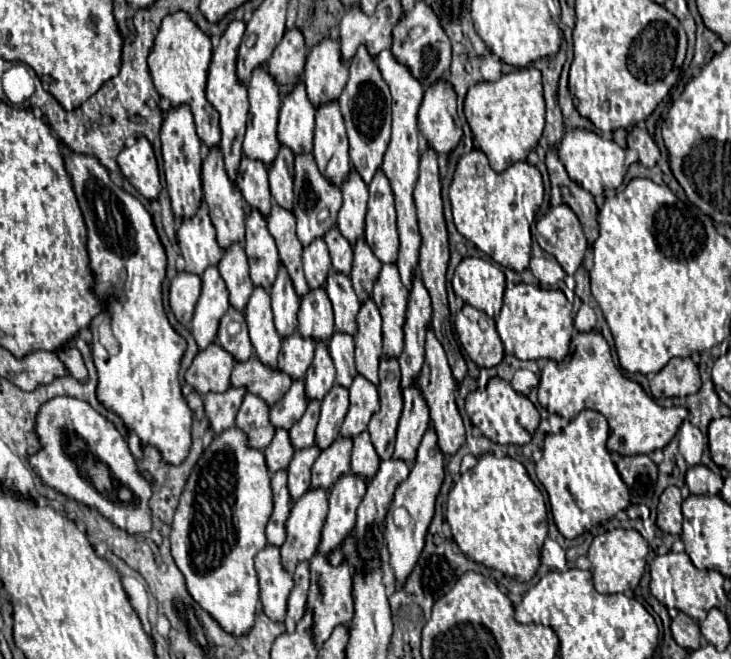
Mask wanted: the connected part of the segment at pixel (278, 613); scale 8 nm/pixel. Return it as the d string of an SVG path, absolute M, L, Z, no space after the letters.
M268 544L256 554L256 572L260 580L260 602L272 620L284 620L286 600L294 588L290 572L280 562L280 548Z

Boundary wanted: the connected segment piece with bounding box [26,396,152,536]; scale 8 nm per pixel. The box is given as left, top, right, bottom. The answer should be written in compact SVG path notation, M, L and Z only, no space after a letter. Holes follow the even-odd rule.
M56 396L40 406L34 420L34 434L40 450L36 454L28 454L26 458L44 486L76 500L86 510L96 510L114 528L126 532L128 536L152 530L152 480L148 474L140 472L126 438L108 418L84 400ZM122 486L132 490L134 504L118 500L116 492Z

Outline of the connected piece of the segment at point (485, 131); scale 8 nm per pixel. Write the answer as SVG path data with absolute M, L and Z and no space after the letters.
M534 66L512 70L498 82L474 84L464 100L464 114L478 142L496 172L506 170L514 162L526 160L528 152L538 144L544 130L544 96L542 78Z

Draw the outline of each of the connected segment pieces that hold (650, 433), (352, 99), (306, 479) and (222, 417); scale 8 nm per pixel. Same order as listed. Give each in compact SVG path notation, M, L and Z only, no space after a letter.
M578 332L570 342L570 356L562 362L546 362L540 374L538 402L550 414L558 414L566 420L574 420L582 410L590 408L606 416L609 424L607 448L622 456L650 454L658 448L668 446L676 436L682 420L688 416L688 410L682 406L662 408L658 406L640 384L624 378L616 368L610 346L600 332Z
M360 46L356 56L350 60L350 78L338 98L340 110L346 122L348 140L350 140L350 162L360 172L364 182L368 184L374 172L382 164L384 150L390 142L390 110L392 110L392 96L390 88L384 82L376 58L368 54L366 46Z
M318 444L294 452L294 458L288 466L288 490L292 500L300 498L300 494L304 494L304 490L310 488L310 472L318 454L320 454Z
M232 386L226 392L208 392L204 406L206 406L208 420L210 420L212 428L216 430L216 434L220 434L220 430L226 430L234 424L236 412L238 412L244 396L246 396L244 386L240 386L240 388Z

